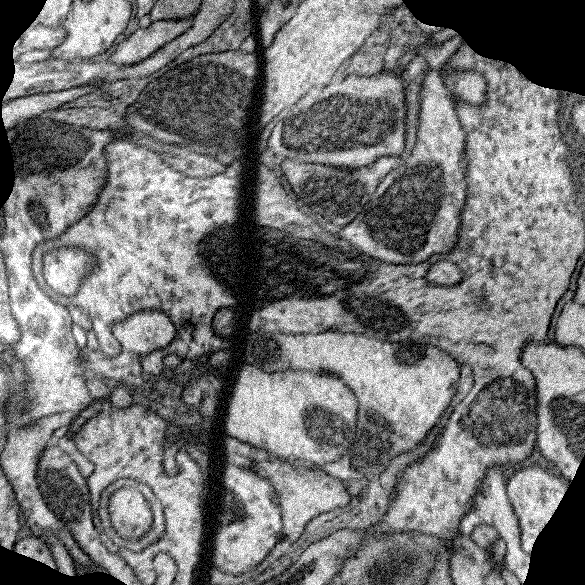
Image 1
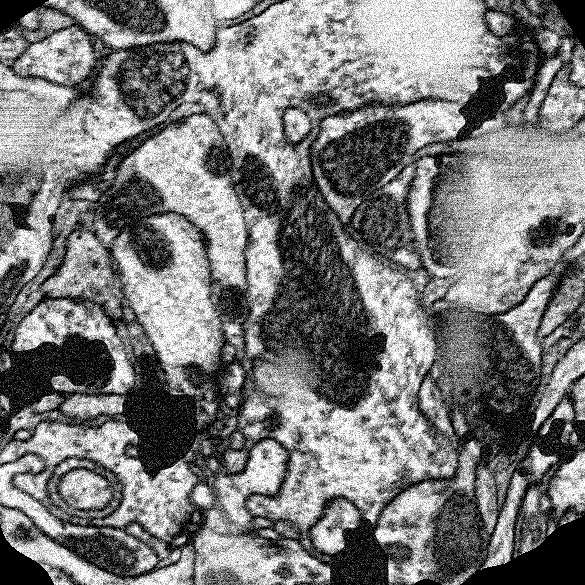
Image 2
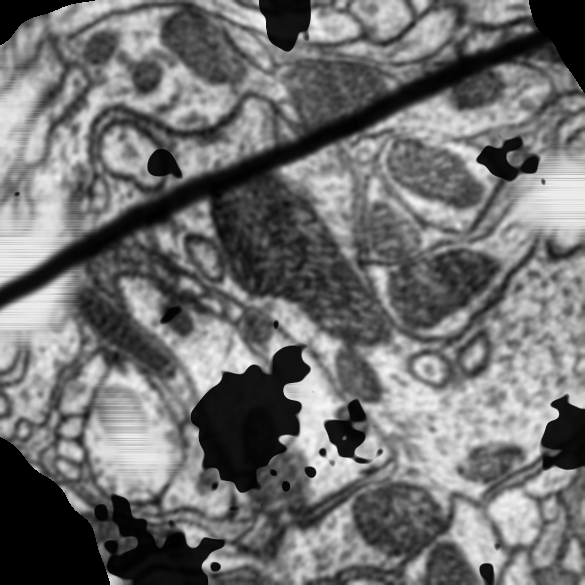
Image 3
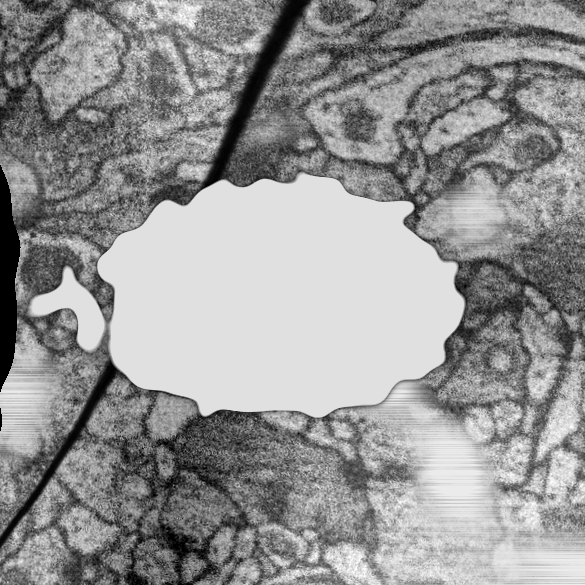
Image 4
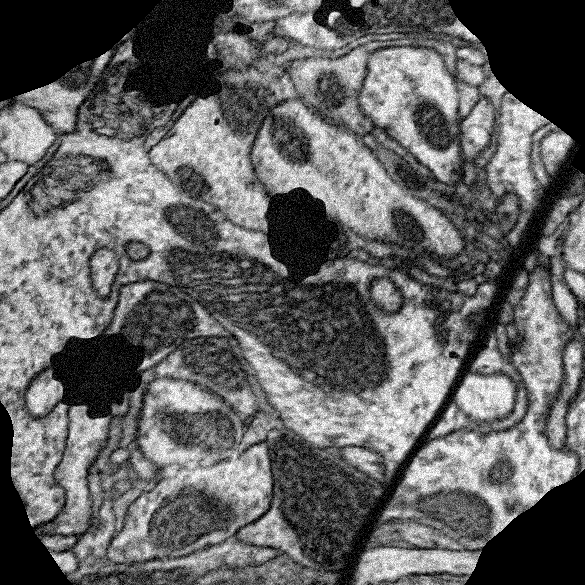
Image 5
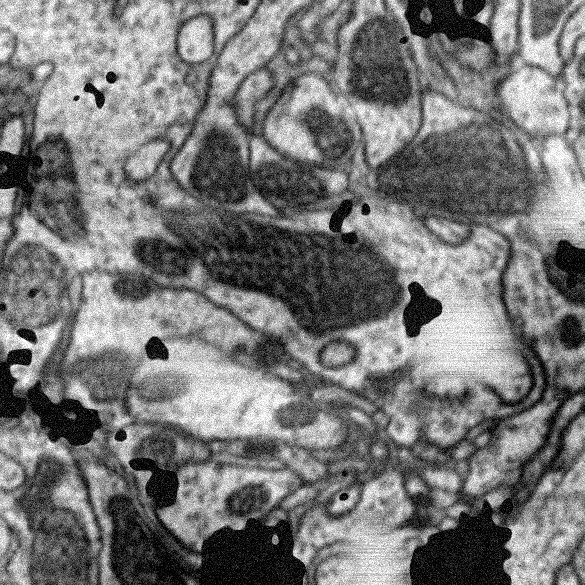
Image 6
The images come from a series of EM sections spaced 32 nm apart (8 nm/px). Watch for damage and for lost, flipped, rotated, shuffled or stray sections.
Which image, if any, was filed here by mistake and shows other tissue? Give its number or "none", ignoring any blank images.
4

